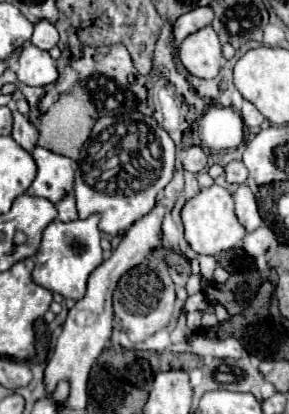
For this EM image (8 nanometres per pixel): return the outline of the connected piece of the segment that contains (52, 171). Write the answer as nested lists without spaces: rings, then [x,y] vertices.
[[[36,147],[32,157],[38,165],[38,173],[26,191],[28,195],[58,203],[62,197],[72,193],[77,163],[44,147]]]

